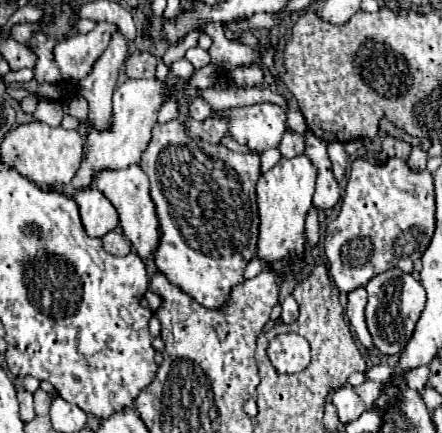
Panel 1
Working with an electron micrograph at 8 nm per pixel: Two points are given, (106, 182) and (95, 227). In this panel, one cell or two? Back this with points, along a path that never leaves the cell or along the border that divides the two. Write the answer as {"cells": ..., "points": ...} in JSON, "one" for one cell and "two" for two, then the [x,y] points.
{"cells":"two","points":[[93,184],[116,208],[120,218],[119,228]]}

